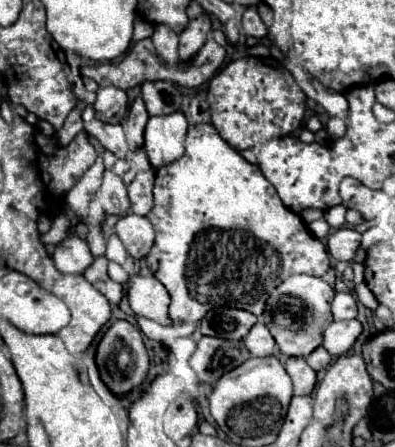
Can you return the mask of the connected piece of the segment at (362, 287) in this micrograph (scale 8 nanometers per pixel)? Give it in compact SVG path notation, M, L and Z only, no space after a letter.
M359 283L359 285L357 285L357 291L355 291L355 293L357 293L357 299L359 299L359 301L361 301L361 303L363 303L365 307L369 307L369 309L373 309L373 311L377 309L379 301L375 299L375 295L373 295L373 293L369 291L369 287L367 287L365 283Z

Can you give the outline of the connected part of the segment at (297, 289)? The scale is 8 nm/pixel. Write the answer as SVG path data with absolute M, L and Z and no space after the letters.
M291 275L285 279L265 305L265 325L269 327L277 347L285 357L309 355L323 341L323 329L331 323L331 299L335 291L321 277L315 275Z

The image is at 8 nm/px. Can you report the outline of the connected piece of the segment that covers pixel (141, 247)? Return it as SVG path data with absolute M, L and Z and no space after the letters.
M127 213L125 217L121 217L115 225L115 233L123 241L129 255L135 259L141 259L147 255L155 237L155 229L151 221L135 213Z

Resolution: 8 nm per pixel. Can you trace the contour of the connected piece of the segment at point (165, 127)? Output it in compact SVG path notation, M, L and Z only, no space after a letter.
M183 111L149 117L143 145L153 167L163 167L167 163L173 163L185 153L187 127L189 123Z

